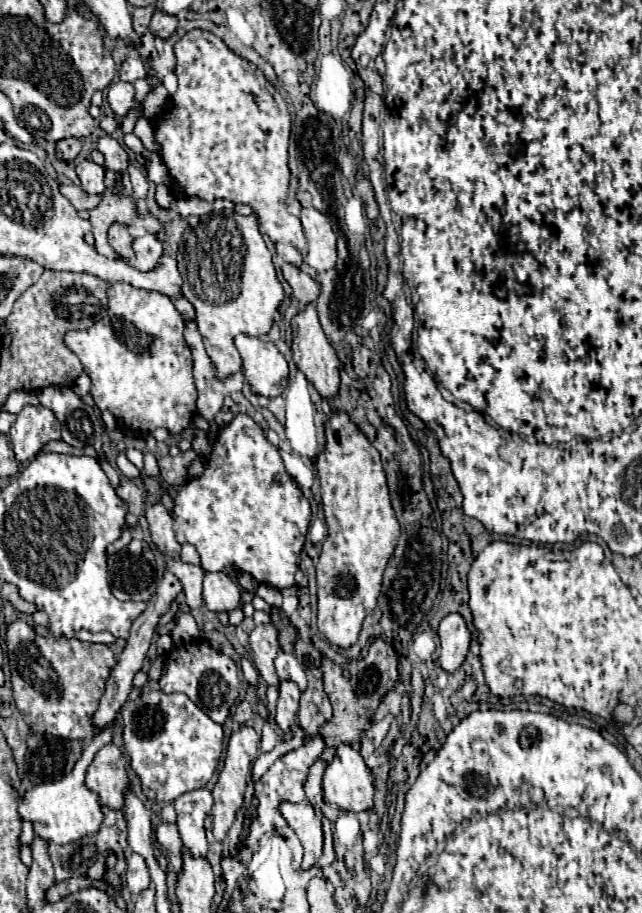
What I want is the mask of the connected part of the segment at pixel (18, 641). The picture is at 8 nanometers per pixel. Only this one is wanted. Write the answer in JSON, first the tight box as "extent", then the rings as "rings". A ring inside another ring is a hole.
{"extent":[6,619,116,739],"rings":[[[16,619],[6,629],[6,655],[16,707],[34,733],[62,739],[92,737],[92,715],[104,695],[104,683],[116,665],[108,645],[82,643],[68,637],[40,637],[24,619]]]}

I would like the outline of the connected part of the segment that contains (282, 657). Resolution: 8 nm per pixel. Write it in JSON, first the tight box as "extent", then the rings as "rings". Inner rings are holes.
{"extent":[274,651,306,691],"rings":[[[280,651],[278,657],[276,657],[276,661],[274,661],[274,665],[276,665],[276,675],[278,675],[280,679],[292,679],[302,691],[306,689],[304,669],[302,669],[302,665],[298,663],[298,659],[296,659],[292,653]]]}

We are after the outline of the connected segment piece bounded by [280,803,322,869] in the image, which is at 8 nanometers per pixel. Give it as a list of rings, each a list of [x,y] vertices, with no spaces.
[[[282,803],[282,815],[286,817],[288,825],[296,831],[298,839],[304,847],[304,861],[302,869],[310,869],[316,865],[318,857],[322,855],[322,823],[314,809],[306,803]]]

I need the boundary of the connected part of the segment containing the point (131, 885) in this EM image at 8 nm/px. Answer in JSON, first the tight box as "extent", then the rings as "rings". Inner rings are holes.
{"extent":[126,853,150,895],"rings":[[[132,853],[128,857],[128,871],[126,871],[126,883],[128,889],[138,895],[140,891],[144,891],[150,885],[150,877],[148,877],[148,865],[144,861],[144,857],[140,857],[138,853]]]}

